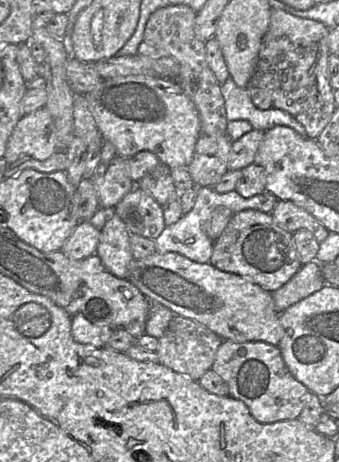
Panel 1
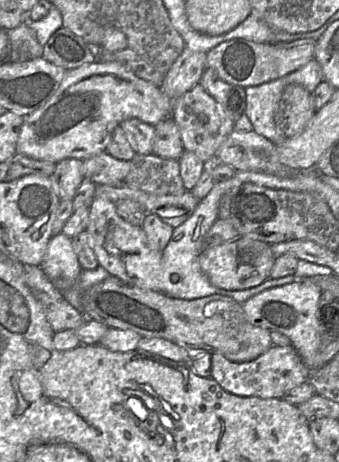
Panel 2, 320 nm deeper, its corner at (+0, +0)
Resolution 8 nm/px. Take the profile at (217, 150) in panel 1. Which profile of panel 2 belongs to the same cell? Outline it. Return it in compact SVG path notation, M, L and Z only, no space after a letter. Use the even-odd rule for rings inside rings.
M168 117L154 127L153 154L178 161L184 152L184 147L177 124L172 117Z

